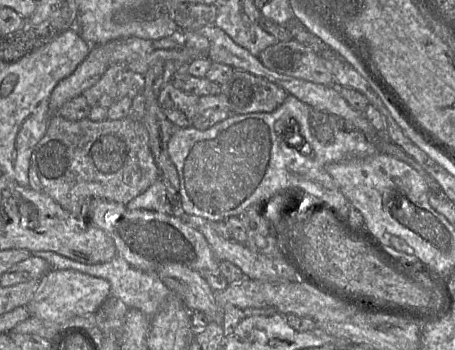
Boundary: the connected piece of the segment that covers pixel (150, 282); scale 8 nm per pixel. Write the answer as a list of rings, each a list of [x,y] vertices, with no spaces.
[[[40,251],[39,257],[46,260],[51,269],[72,269],[107,280],[110,284],[110,295],[119,298],[128,308],[140,310],[150,319],[161,309],[164,301],[173,293],[155,272],[138,270],[118,254],[112,260],[98,264],[84,264],[52,251]]]

